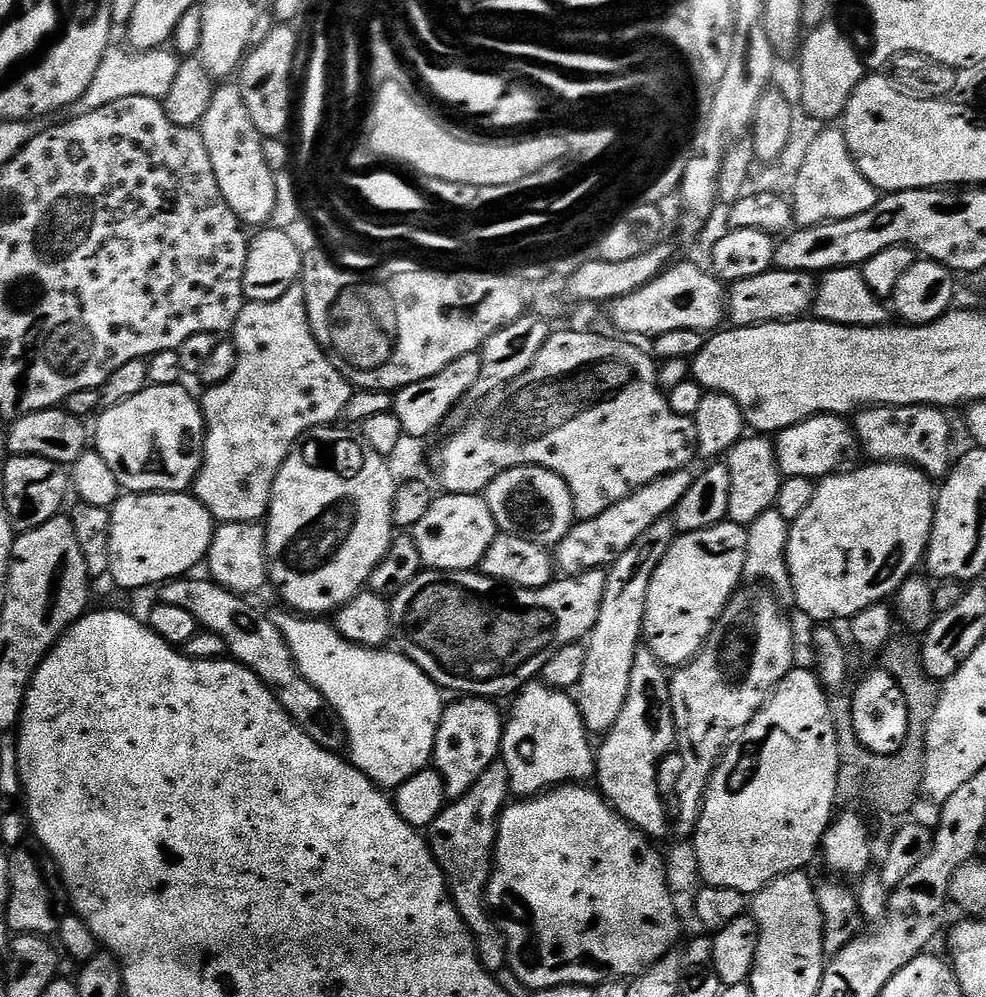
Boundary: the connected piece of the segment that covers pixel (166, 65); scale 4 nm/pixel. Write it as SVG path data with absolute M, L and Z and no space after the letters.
M110 46L104 52L98 71L90 87L74 108L79 115L100 109L110 102L126 97L154 97L162 100L173 85L174 74L179 68L179 57L169 49L127 50Z

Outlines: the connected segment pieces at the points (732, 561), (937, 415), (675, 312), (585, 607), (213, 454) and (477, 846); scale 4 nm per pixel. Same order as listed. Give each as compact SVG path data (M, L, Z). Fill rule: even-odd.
M721 522L706 530L681 532L673 539L650 578L644 607L642 636L661 664L675 670L700 653L712 627L741 587L747 537L745 525Z
M907 404L905 408L868 406L855 413L855 441L862 452L864 448L869 461L912 464L929 478L943 478L948 475L954 460L952 428L944 416L947 415L941 409L923 404Z
M675 264L665 268L646 286L611 301L612 324L620 331L617 333L647 338L670 334L670 330L708 334L719 329L723 325L720 323L725 323L726 290L721 281L711 271L703 272L696 264Z
M595 568L589 572L584 572L581 576L571 578L556 578L551 584L544 588L514 588L506 584L501 584L498 580L491 580L479 570L471 572L433 572L431 570L421 570L415 578L402 590L398 590L395 596L391 597L390 607L392 609L392 627L395 639L400 639L399 651L408 659L413 660L416 665L430 677L441 689L448 688L452 694L467 694L469 696L482 696L485 698L497 698L496 696L508 696L520 691L525 684L537 679L543 673L546 662L559 648L567 644L575 644L583 641L591 632L594 622L598 618L598 610L602 602L602 594L606 586L607 571L603 568Z
M293 286L282 294L282 298L274 298L274 302L258 302L257 304L248 302L238 314L236 327L230 333L231 343L236 346L236 365L230 374L220 384L211 385L208 392L202 396L202 411L204 413L204 461L200 464L200 473L196 476L194 485L194 495L196 499L206 506L206 510L212 516L213 521L220 524L254 524L263 521L268 515L268 503L272 497L272 487L276 481L278 470L286 462L286 458L292 453L301 436L305 432L312 431L313 428L323 428L332 426L343 417L346 406L350 402L353 394L353 387L347 379L329 361L328 355L320 348L319 342L314 338L312 327L308 321L308 311L304 301L303 287Z
M503 762L489 766L465 796L451 801L426 830L428 847L438 866L444 871L444 881L462 922L476 943L480 964L493 974L505 971L508 963L508 944L496 921L492 919L486 903L488 875L492 872L492 850L496 847L496 825L500 814L510 800L508 771Z

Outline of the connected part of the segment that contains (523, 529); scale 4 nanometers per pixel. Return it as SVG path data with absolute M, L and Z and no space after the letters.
M508 468L488 483L486 499L497 529L506 536L521 536L554 546L566 538L574 523L572 495L566 482L545 468Z

